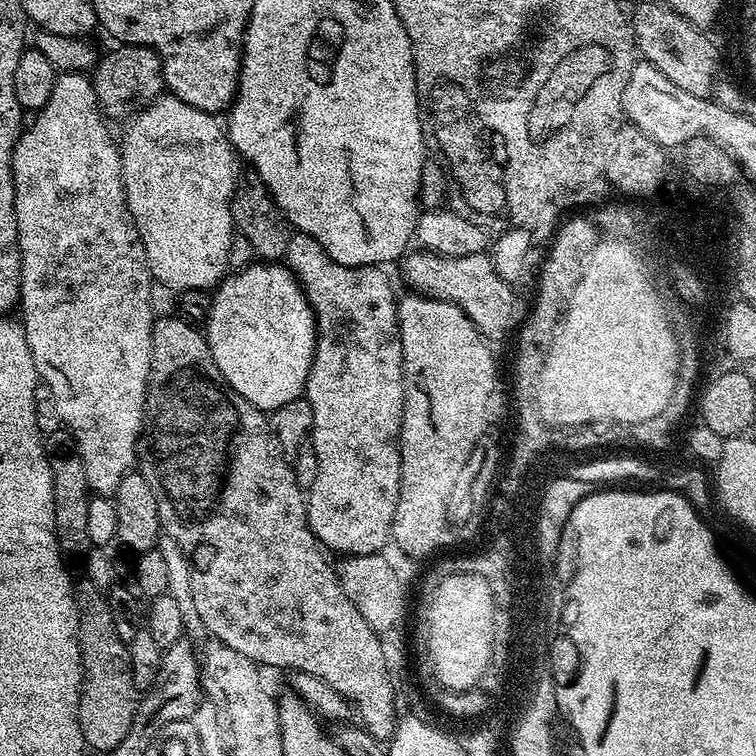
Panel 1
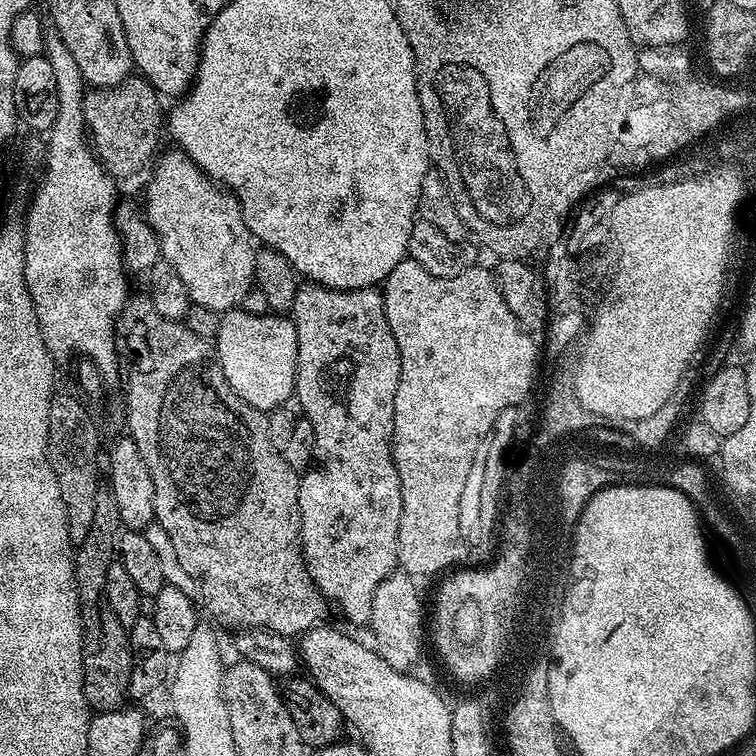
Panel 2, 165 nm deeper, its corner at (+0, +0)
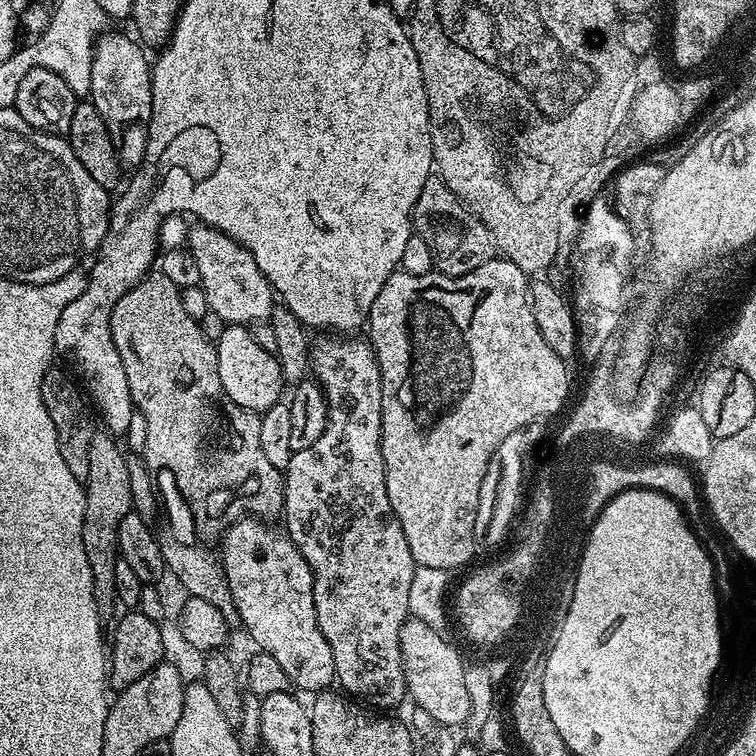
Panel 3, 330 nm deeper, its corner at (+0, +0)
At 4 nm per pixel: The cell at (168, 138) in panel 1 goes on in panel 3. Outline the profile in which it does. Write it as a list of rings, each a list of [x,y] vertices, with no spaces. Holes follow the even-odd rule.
[[[193,223],[188,229],[187,251],[192,251],[192,260],[196,263],[196,272],[200,275],[200,288],[204,291],[207,311],[216,312],[225,325],[242,324],[252,326],[255,320],[267,321],[274,307],[274,293],[268,284],[268,279],[258,270],[258,262],[235,240],[208,224]]]

